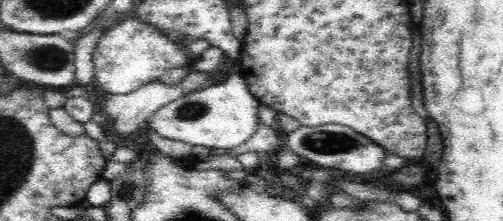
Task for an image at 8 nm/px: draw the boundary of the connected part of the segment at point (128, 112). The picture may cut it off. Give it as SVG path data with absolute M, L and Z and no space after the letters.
M191 70L190 74L182 78L180 83L176 85L168 85L156 80L145 84L130 94L110 94L110 96L108 96L108 94L104 93L104 96L106 96L104 112L106 116L110 115L114 120L114 129L112 132L105 132L106 138L110 140L112 136L130 136L130 134L133 134L136 130L142 129L143 125L146 124L151 116L158 112L162 106L168 106L170 102L174 102L186 94L200 91L203 86L209 83L211 83L210 74Z

